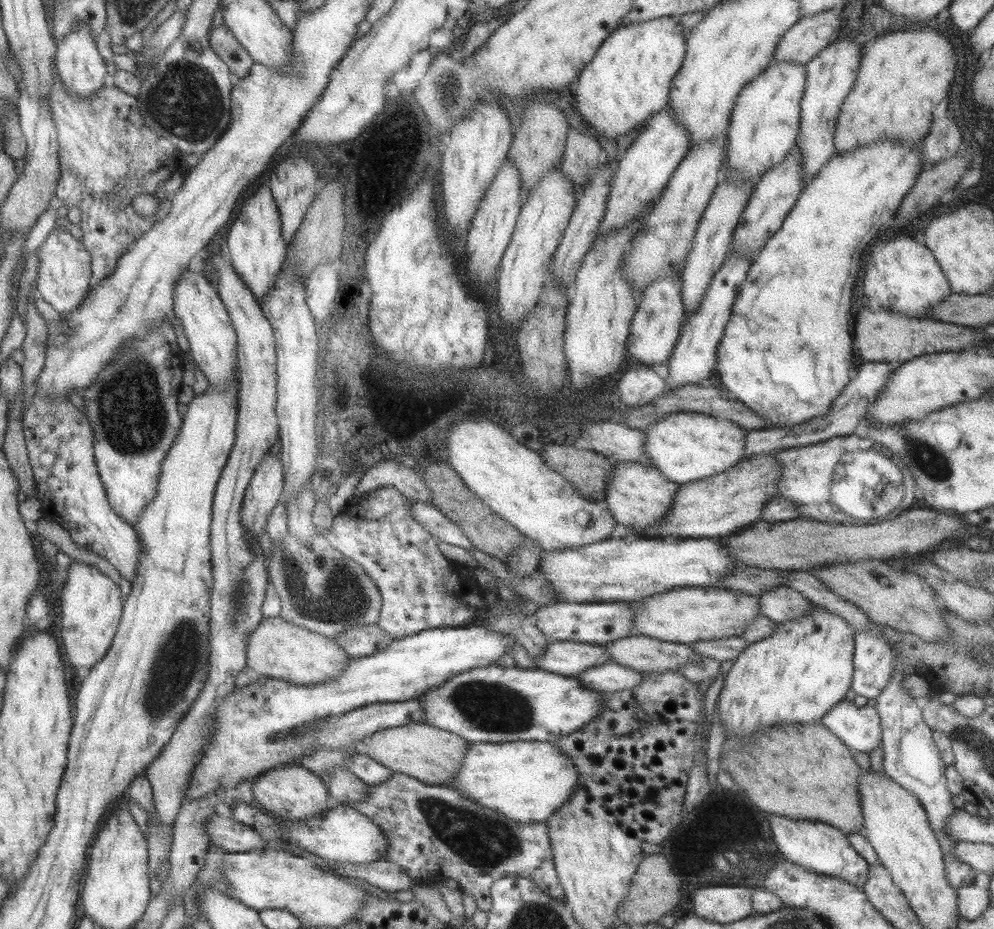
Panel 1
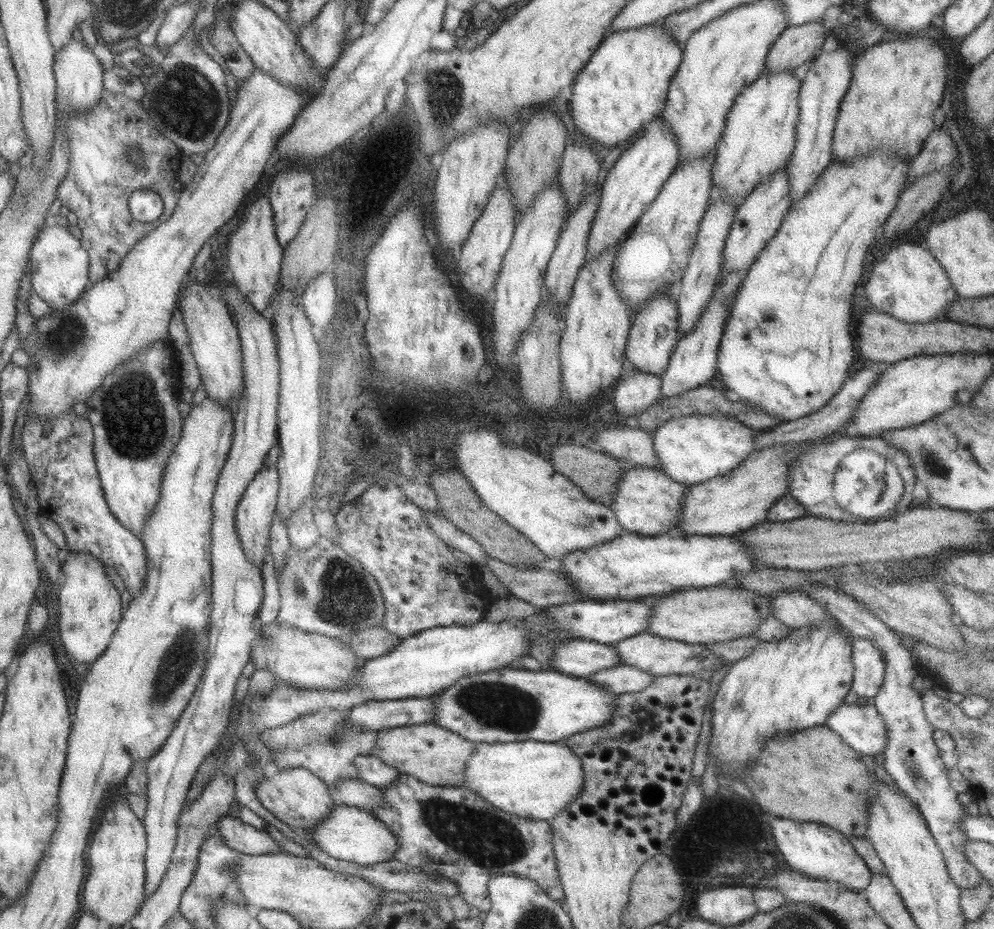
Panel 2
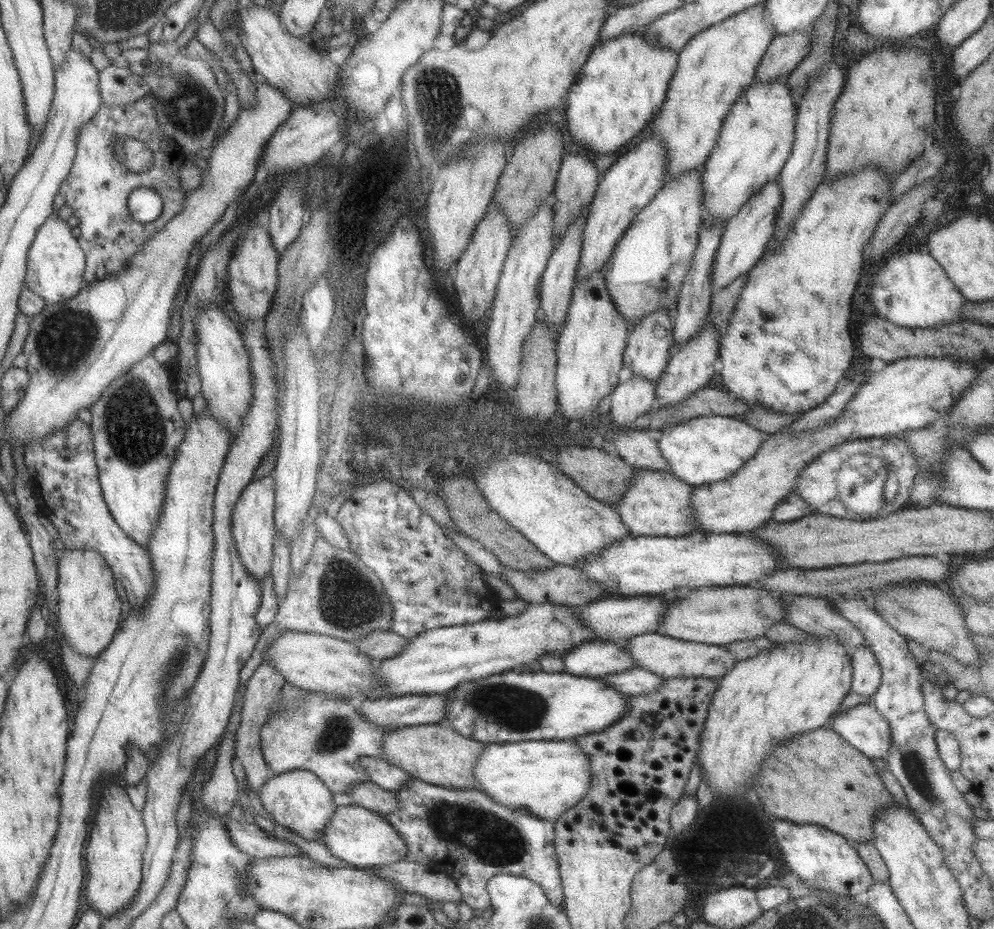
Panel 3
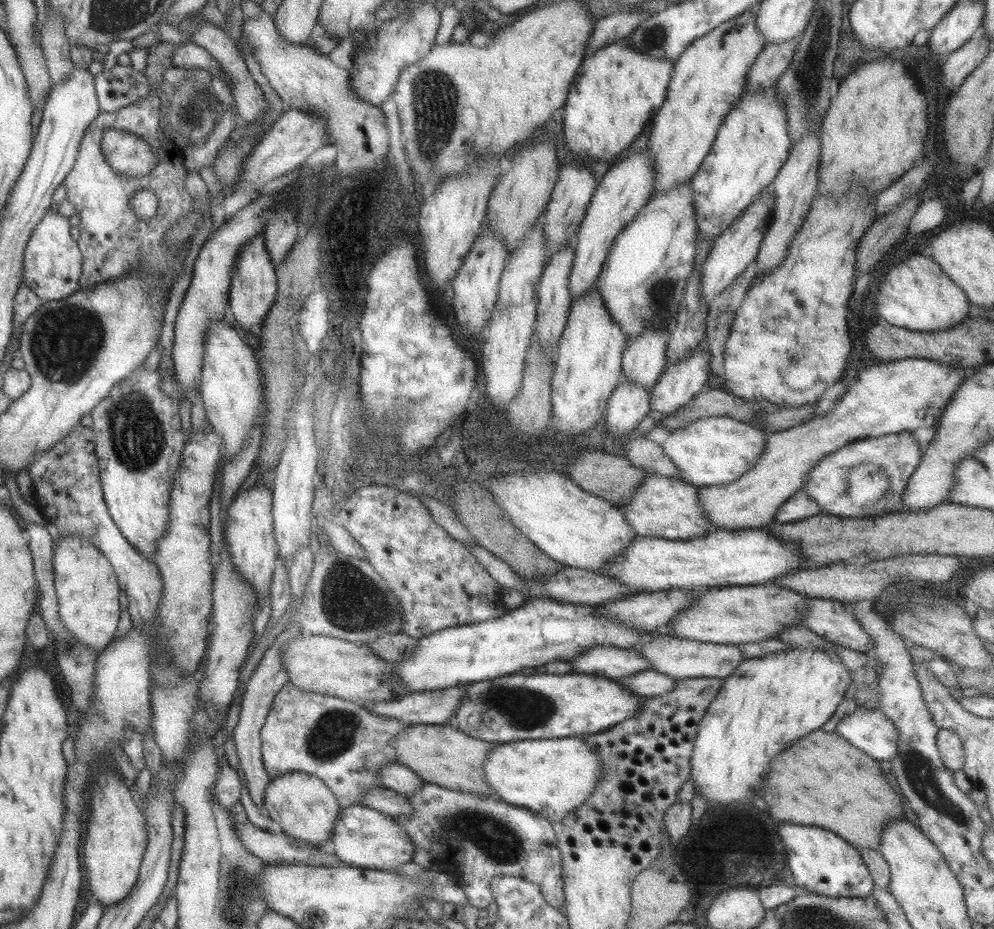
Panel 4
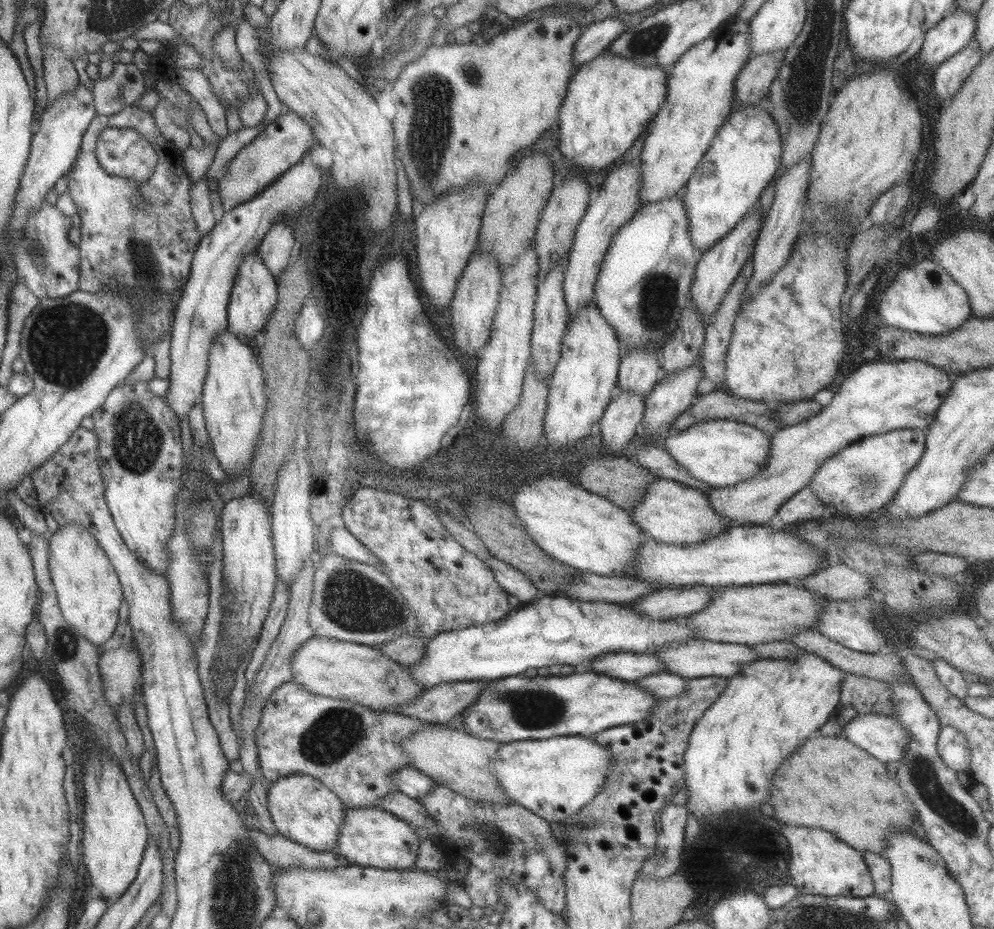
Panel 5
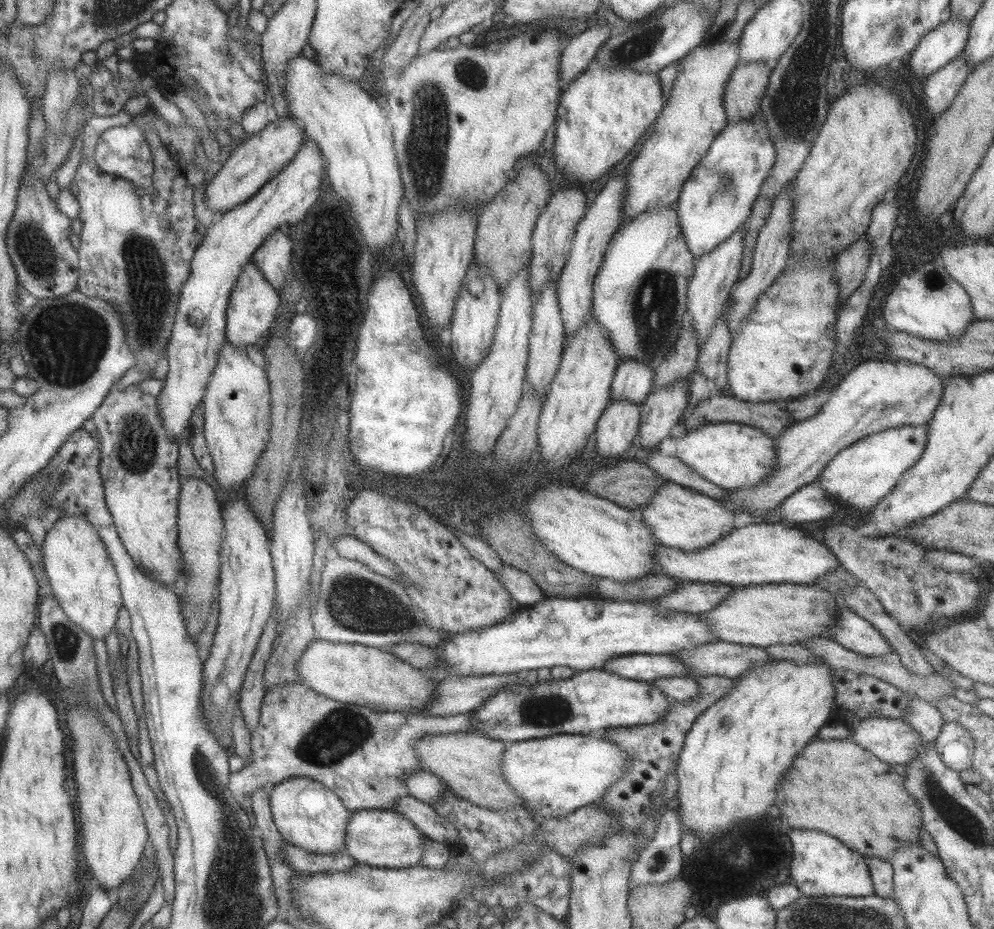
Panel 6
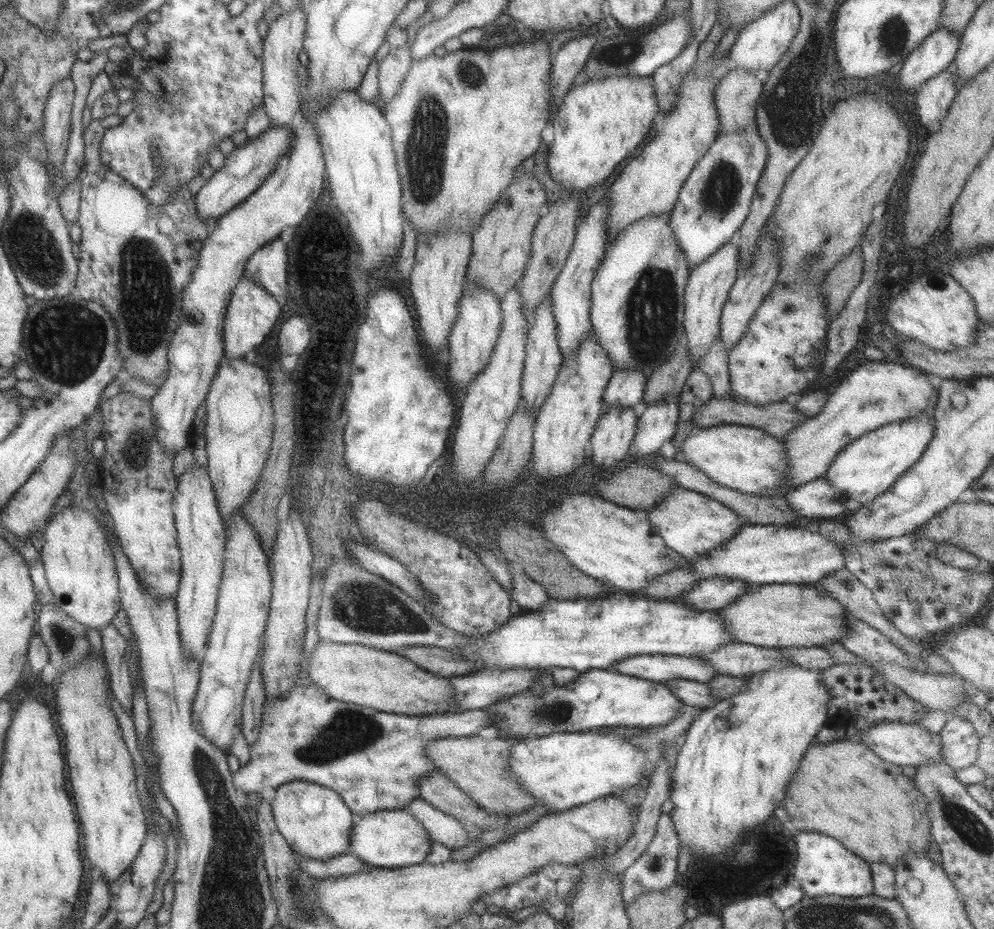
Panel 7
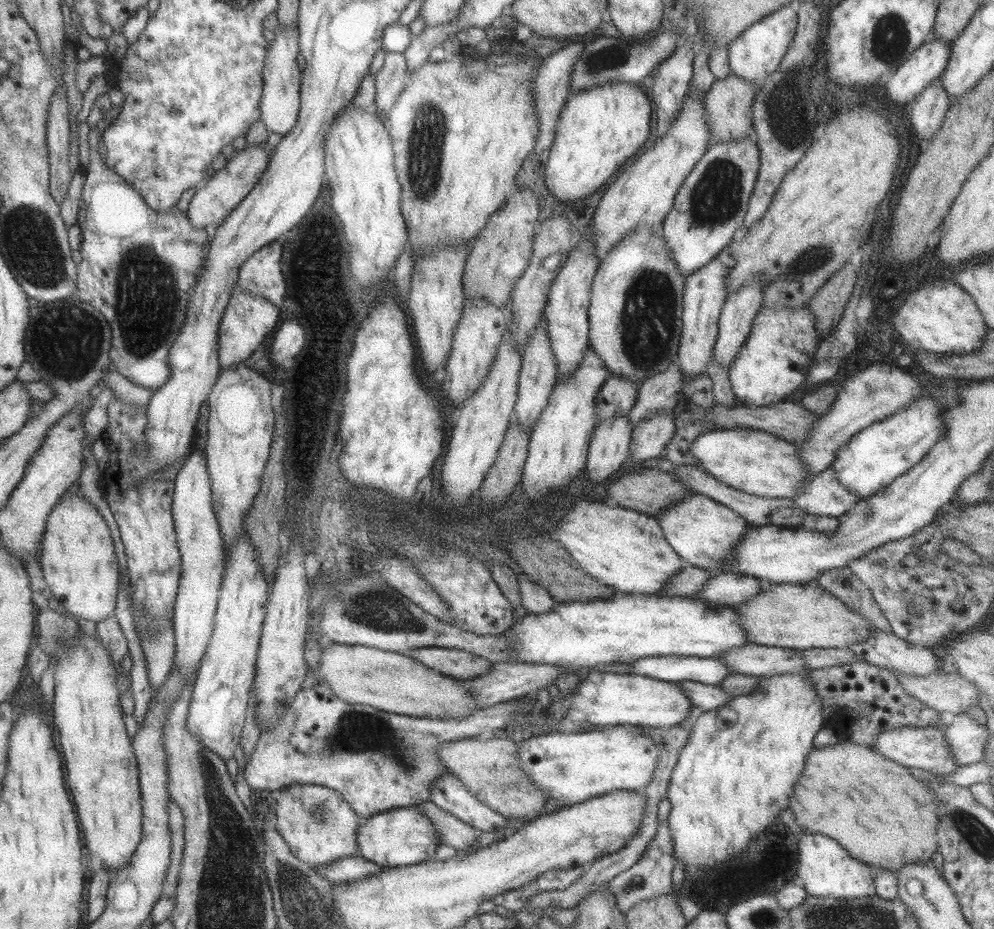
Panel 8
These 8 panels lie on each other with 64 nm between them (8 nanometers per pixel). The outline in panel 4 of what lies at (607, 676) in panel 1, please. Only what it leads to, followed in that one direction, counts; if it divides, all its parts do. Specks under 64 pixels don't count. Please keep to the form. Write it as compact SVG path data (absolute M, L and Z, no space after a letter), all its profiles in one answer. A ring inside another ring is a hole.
M651 668L642 670L635 674L635 676L615 678L614 680L628 691L641 697L661 696L673 690L674 684L678 681L678 679L674 679L672 676L667 676Z

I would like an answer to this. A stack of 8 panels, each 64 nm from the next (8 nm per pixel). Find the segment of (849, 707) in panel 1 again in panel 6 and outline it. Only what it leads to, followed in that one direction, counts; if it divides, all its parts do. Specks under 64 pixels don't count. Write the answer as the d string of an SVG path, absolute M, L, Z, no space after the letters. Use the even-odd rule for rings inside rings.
M871 718L859 721L859 723L851 720L849 724L853 727L851 740L884 763L905 765L911 759L915 759L917 751L921 749L921 740L917 732L901 719Z

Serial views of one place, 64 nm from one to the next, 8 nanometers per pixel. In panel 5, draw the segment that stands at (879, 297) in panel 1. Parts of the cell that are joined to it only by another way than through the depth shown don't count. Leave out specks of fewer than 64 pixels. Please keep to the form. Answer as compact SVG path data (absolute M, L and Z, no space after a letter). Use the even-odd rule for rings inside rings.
M921 260L910 268L900 268L881 294L878 314L884 324L901 330L941 336L957 330L969 318L968 298L961 286L935 261Z

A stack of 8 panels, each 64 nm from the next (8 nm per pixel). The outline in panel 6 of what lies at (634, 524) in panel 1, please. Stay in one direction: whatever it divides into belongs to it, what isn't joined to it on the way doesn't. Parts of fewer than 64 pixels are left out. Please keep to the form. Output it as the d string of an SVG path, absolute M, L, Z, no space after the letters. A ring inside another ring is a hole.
M666 481L656 490L649 504L639 511L639 518L651 534L667 548L695 552L727 536L733 528L734 514L727 512L718 500L705 494Z

